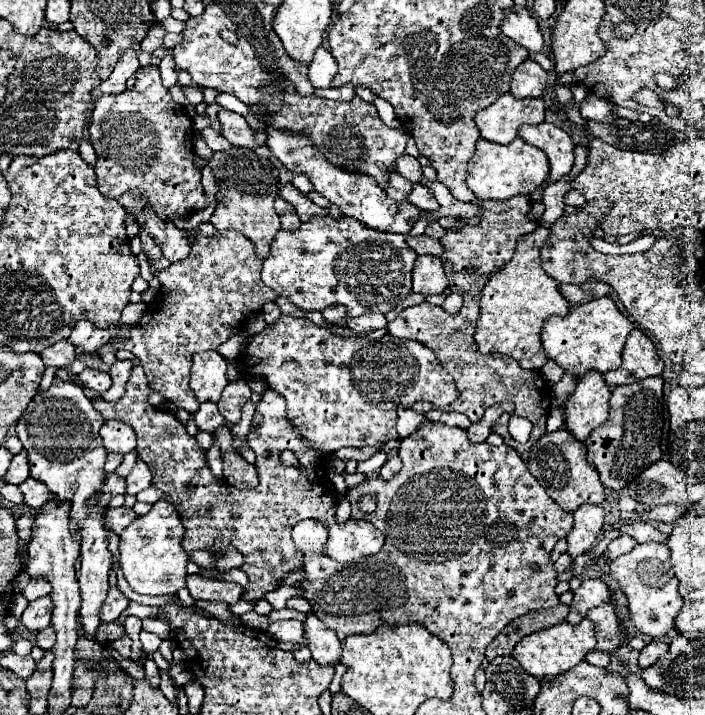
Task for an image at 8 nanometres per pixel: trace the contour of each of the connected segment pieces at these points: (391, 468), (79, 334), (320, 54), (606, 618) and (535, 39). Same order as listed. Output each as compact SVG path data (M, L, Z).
M394 454L394 456L390 456L390 458L388 458L388 462L380 468L380 478L382 478L382 480L388 480L392 474L400 472L400 468L402 468L402 462L400 462L400 460L398 460L398 456Z
M78 320L72 328L72 334L68 338L68 342L78 348L78 352L84 354L94 354L102 344L106 344L110 340L110 332L108 330L100 330L96 328L92 322L88 320Z
M320 46L314 54L312 64L308 66L308 80L312 82L314 88L328 88L336 70L338 68L332 54L324 46Z
M604 602L596 608L590 608L588 618L596 624L596 650L614 650L622 644L622 626L614 614L614 606Z
M514 6L512 12L502 22L502 32L508 38L512 38L516 44L524 46L530 54L538 54L544 48L538 20L532 18L526 8Z

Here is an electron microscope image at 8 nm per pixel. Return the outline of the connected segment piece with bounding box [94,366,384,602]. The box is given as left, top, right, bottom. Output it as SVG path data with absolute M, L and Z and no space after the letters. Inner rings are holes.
M134 366L126 384L126 394L118 402L96 398L94 408L104 420L114 418L134 428L138 438L136 452L152 472L152 486L164 492L162 498L176 508L186 528L182 548L192 562L200 568L216 570L220 552L224 554L228 546L234 546L244 556L242 570L248 574L248 586L242 592L244 600L254 602L264 598L284 574L304 566L304 556L290 538L290 530L298 520L316 518L329 527L328 546L324 550L338 562L360 560L382 548L384 536L370 522L352 518L344 524L336 521L338 492L328 480L326 454L306 446L306 440L300 438L296 426L288 420L286 400L280 394L268 388L256 404L254 428L248 434L248 444L256 454L260 484L254 490L240 490L212 474L206 464L206 450L198 446L196 438L188 434L186 426L174 414L148 404L150 392L144 370ZM282 450L292 450L298 458L298 466L282 466L278 460ZM308 474L314 474L314 480L310 480ZM212 546L216 546L218 552L212 552Z

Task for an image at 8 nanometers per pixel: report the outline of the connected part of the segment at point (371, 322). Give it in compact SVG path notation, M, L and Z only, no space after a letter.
M364 314L358 318L346 318L348 326L354 332L374 332L374 330L386 330L388 328L388 320L384 314Z

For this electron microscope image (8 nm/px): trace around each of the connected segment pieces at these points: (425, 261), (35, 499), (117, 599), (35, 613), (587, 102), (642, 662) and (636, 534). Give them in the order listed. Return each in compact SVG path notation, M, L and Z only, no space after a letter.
M418 256L412 270L414 292L424 296L442 294L448 288L448 278L442 266L442 260L436 256Z
M28 478L28 480L24 480L18 488L20 488L20 492L24 494L24 502L26 502L28 506L32 506L34 510L38 510L44 502L48 502L48 500L54 498L54 494L48 492L48 486L40 484L40 480Z
M110 586L108 598L106 598L106 602L102 604L102 610L100 610L100 618L104 622L114 622L126 608L128 608L126 594L118 586Z
M44 596L28 604L28 608L22 614L22 624L30 632L40 632L50 626L50 616L52 616L52 600Z
M588 94L582 104L580 104L580 114L586 120L596 120L596 122L606 122L614 114L614 106L602 98L596 98L594 94Z
M650 642L650 644L646 644L646 646L642 648L640 658L638 658L638 666L640 666L640 668L648 668L648 666L652 666L662 654L666 654L666 652L668 652L668 644L666 644L666 642Z
M626 524L622 526L622 532L630 534L636 542L668 542L668 534L652 524Z

